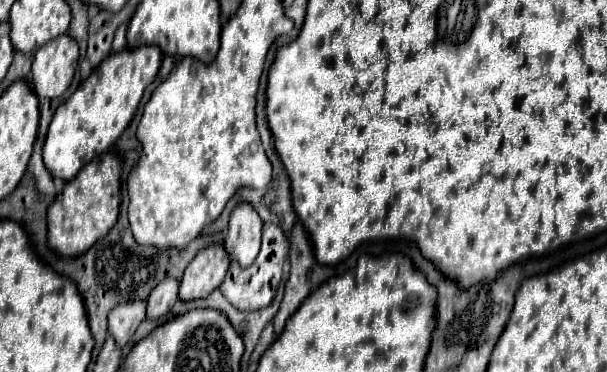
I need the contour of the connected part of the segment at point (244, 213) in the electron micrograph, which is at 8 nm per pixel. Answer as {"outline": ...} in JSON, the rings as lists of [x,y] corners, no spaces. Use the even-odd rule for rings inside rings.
{"outline":[[[240,203],[230,215],[230,227],[224,247],[230,259],[238,261],[240,267],[250,267],[260,251],[262,219],[256,209],[248,203]]]}

